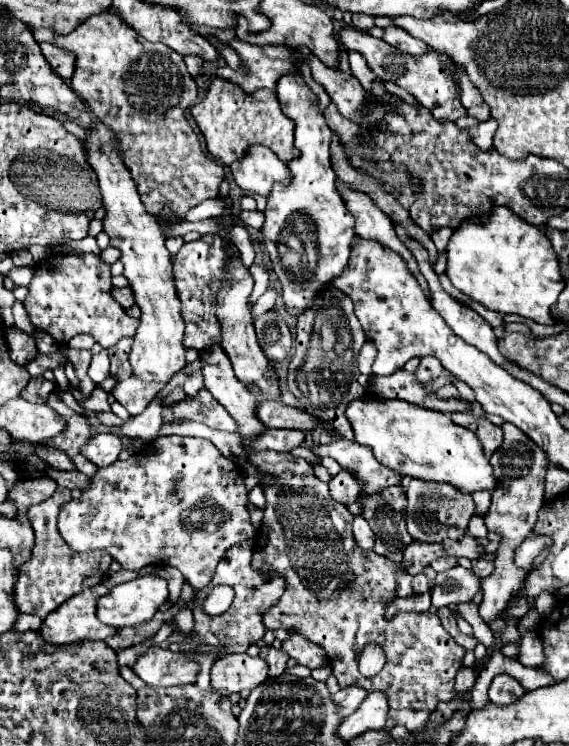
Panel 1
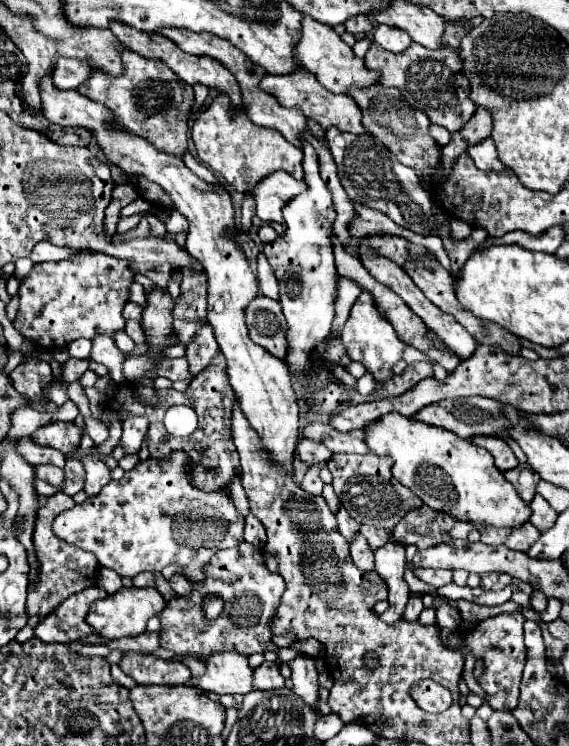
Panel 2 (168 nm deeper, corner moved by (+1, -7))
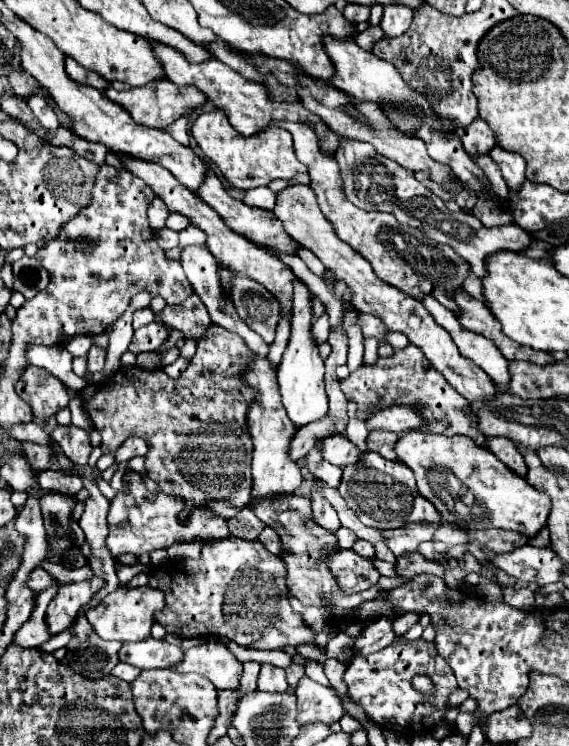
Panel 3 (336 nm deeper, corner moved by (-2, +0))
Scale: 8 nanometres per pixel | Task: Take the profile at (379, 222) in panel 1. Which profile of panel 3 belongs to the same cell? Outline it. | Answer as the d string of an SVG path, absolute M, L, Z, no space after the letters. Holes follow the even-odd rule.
M424 298L422 304L426 306L426 310L434 316L434 320L444 326L452 340L456 342L458 350L462 356L466 356L468 360L472 360L474 364L478 364L490 378L492 382L496 382L498 388L506 390L510 384L510 372L508 372L508 360L502 358L502 352L494 346L494 342L490 342L488 338L484 338L482 334L470 332L466 330L454 312L450 312L448 308L444 308L440 302L436 302L434 298Z

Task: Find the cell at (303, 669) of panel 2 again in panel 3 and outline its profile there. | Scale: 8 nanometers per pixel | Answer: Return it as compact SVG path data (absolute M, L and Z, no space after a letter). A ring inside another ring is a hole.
M304 676L298 682L296 698L298 698L298 724L302 726L306 722L332 724L344 716L340 698L332 692L332 688L316 684L308 676Z

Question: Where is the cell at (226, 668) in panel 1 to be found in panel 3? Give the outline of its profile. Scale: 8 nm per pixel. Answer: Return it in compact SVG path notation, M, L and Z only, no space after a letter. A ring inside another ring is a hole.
M204 644L184 652L182 662L172 670L180 674L200 674L208 678L216 690L234 690L238 688L242 676L242 662L238 662L236 656L222 644Z

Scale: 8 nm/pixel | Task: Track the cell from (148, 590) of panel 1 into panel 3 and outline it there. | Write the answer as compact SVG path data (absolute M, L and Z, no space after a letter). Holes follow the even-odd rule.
M120 586L116 592L108 594L104 602L86 612L88 622L92 624L94 632L104 640L118 640L118 642L140 642L150 638L150 628L154 624L154 614L164 608L164 594L156 588L142 586L142 588L124 588Z

